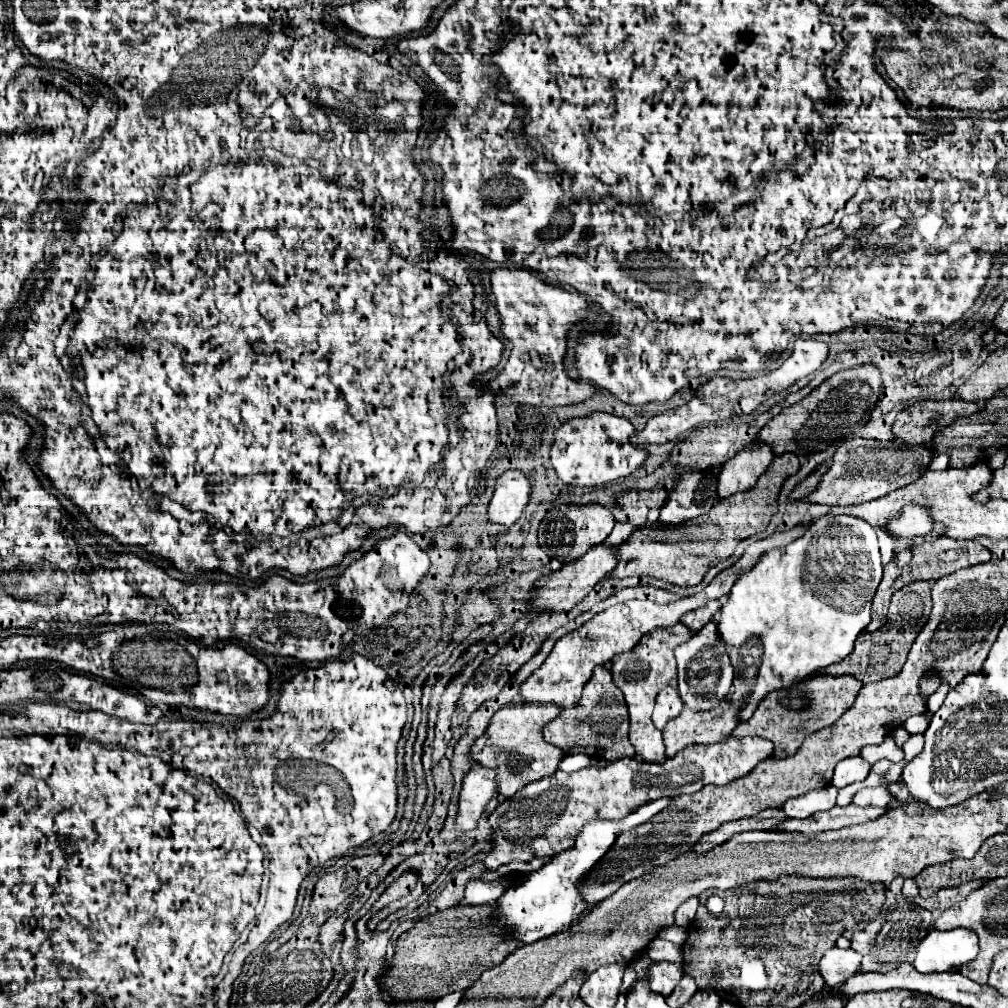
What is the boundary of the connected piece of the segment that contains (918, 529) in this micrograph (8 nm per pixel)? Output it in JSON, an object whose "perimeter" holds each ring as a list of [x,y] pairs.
{"perimeter":[[[905,506],[899,518],[893,518],[887,522],[887,532],[897,540],[895,554],[897,552],[909,552],[909,546],[913,546],[915,538],[923,538],[931,532],[933,522],[929,518],[929,510],[921,506]]]}

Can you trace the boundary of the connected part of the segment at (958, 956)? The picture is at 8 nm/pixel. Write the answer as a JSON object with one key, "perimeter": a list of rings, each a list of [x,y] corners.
{"perimeter":[[[931,930],[919,944],[919,952],[913,966],[919,972],[957,972],[957,968],[965,962],[971,962],[977,952],[979,940],[971,930]]]}

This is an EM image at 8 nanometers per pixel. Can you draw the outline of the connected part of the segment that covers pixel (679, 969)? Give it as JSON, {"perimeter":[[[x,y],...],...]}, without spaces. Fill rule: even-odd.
{"perimeter":[[[657,962],[651,968],[651,988],[661,992],[663,996],[669,996],[673,988],[679,984],[683,976],[683,966],[681,964],[671,964],[671,962]]]}

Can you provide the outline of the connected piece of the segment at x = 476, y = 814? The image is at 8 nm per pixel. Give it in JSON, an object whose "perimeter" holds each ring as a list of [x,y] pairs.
{"perimeter":[[[473,766],[471,772],[467,772],[465,780],[463,780],[463,788],[461,788],[461,796],[459,796],[459,814],[457,814],[457,832],[469,832],[473,828],[477,828],[477,822],[485,810],[485,806],[497,796],[497,782],[495,782],[497,774],[493,772],[493,768],[485,768],[485,766]]]}

